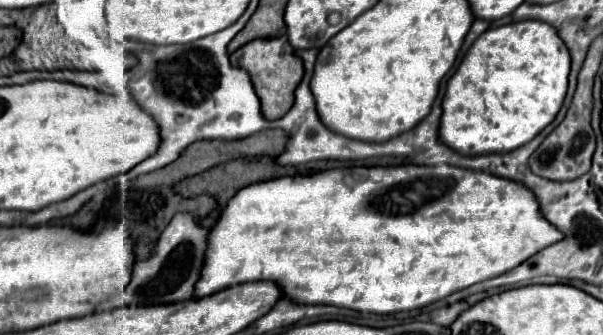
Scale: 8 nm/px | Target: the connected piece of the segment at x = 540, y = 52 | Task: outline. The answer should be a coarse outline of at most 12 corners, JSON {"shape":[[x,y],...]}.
{"shape":[[555,26],[483,32],[447,82],[441,140],[511,152],[553,122]]}

